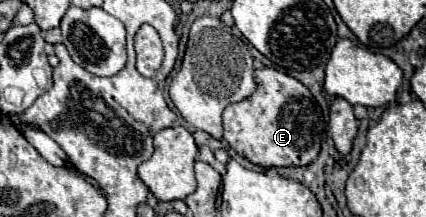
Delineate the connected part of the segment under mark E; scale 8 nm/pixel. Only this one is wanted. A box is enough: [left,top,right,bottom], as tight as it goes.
[222,68,324,168]

